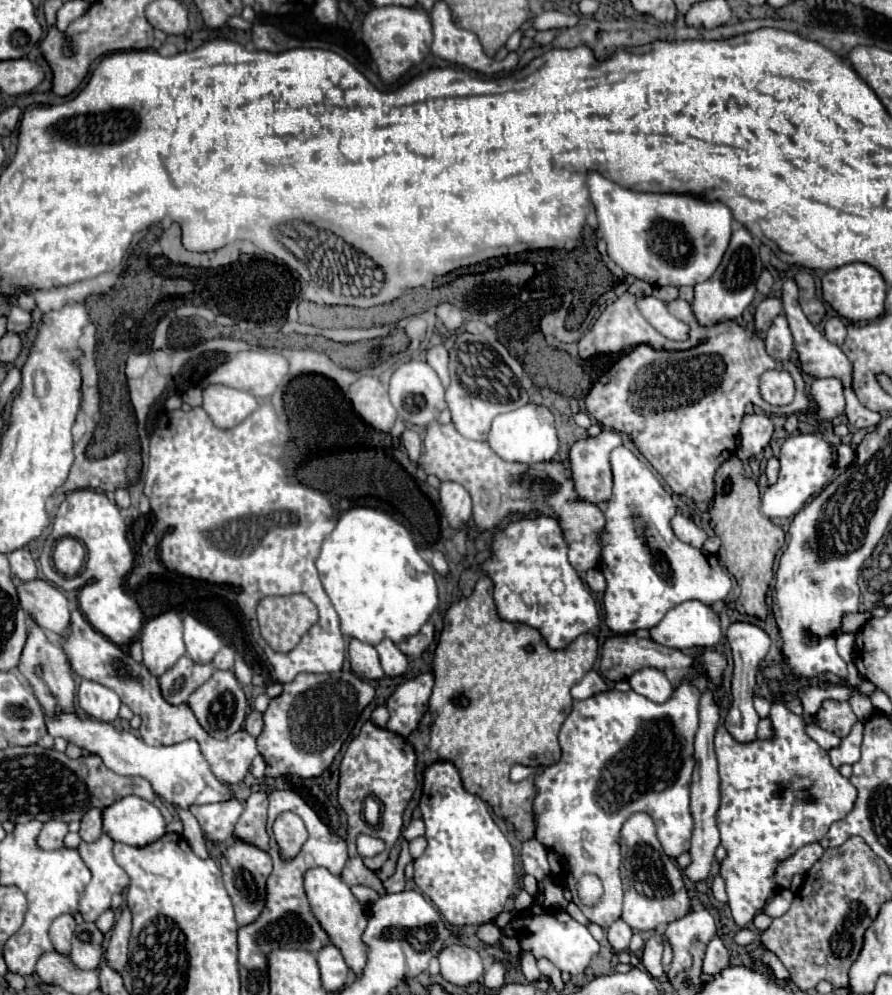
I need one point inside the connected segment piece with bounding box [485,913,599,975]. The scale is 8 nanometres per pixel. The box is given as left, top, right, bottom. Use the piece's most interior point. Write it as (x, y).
(569, 946)

